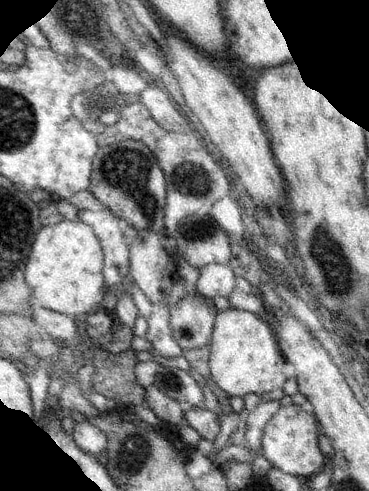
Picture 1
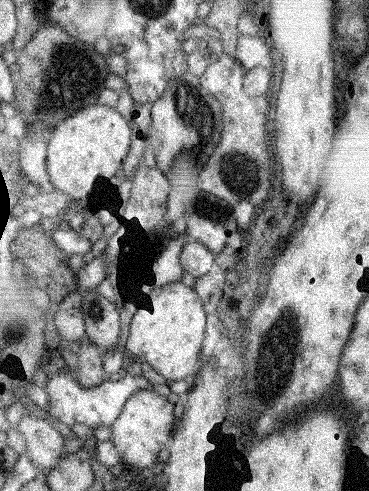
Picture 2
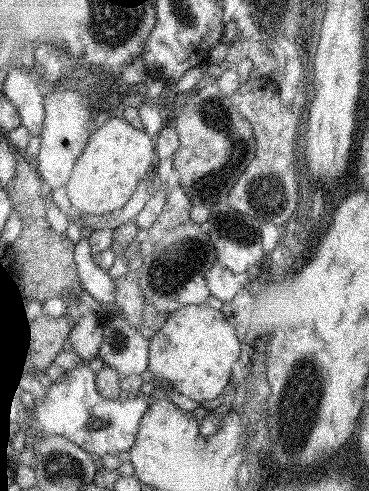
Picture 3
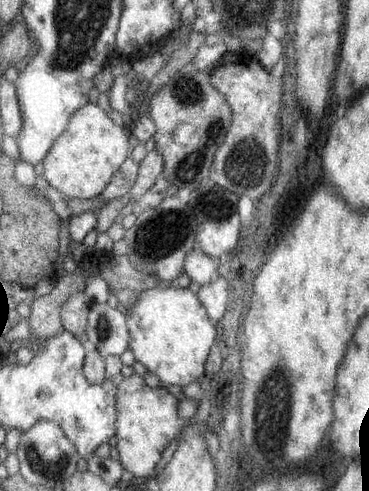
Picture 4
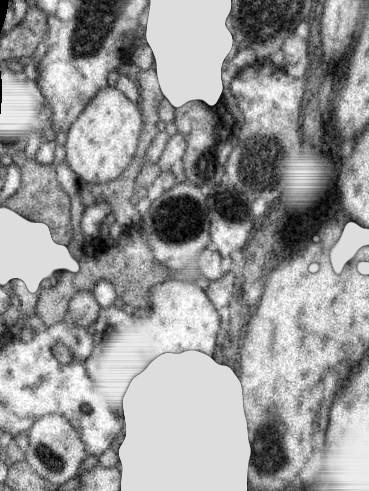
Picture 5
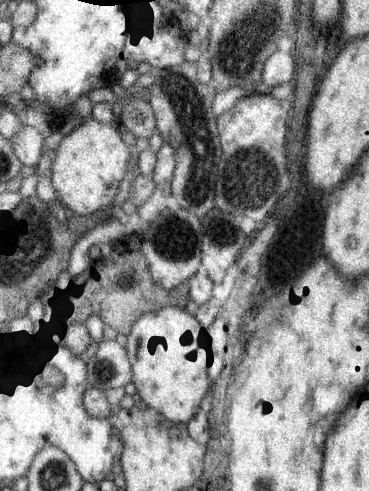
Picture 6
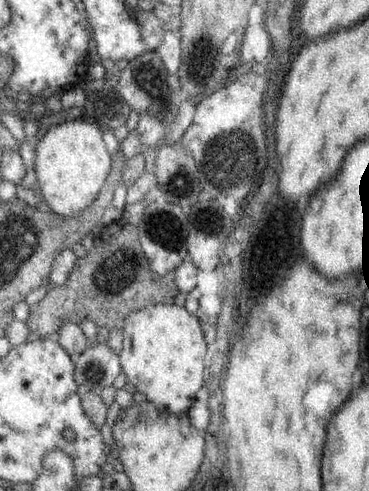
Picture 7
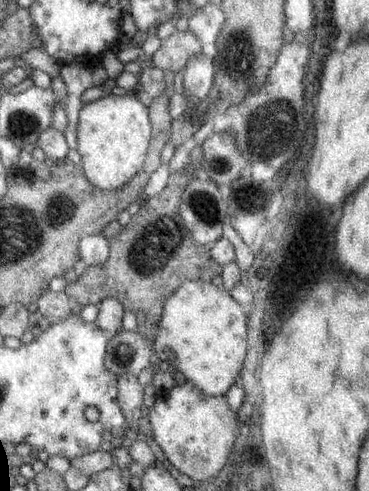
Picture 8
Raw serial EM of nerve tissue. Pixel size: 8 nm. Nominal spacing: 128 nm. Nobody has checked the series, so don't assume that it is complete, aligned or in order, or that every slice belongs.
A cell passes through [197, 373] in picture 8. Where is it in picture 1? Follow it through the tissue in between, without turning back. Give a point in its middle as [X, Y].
[245, 356]

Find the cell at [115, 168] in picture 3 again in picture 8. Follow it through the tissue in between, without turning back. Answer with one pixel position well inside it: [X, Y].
[113, 133]

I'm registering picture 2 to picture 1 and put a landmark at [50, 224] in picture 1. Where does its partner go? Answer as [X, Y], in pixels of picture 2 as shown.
[106, 106]

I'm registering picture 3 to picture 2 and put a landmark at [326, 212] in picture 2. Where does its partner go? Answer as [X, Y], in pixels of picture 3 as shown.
[347, 233]

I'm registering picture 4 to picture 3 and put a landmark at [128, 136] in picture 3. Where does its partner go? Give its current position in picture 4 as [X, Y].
[101, 123]

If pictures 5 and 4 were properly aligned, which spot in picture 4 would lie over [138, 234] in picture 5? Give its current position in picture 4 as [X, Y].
[127, 244]

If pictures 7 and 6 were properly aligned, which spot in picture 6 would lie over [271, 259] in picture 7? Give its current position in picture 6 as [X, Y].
[285, 278]

